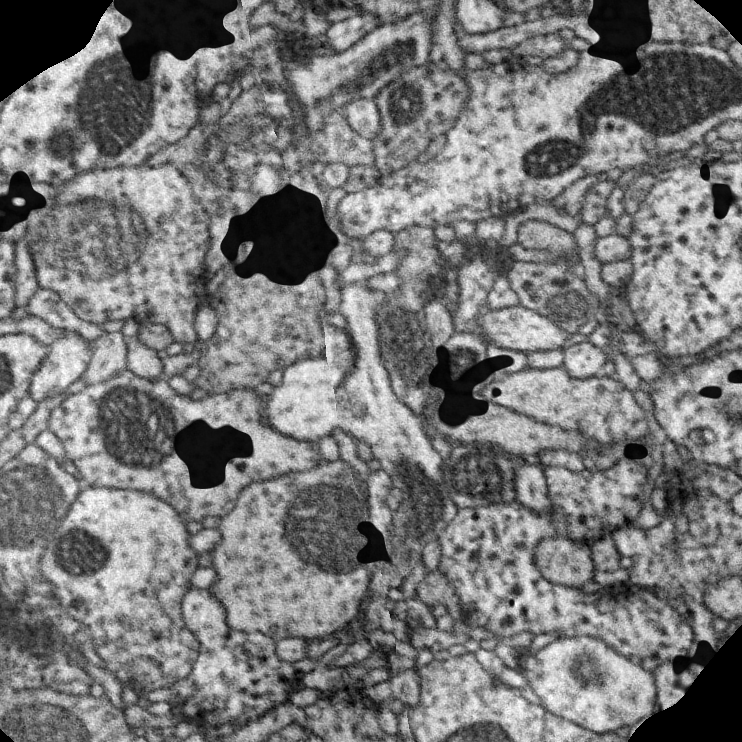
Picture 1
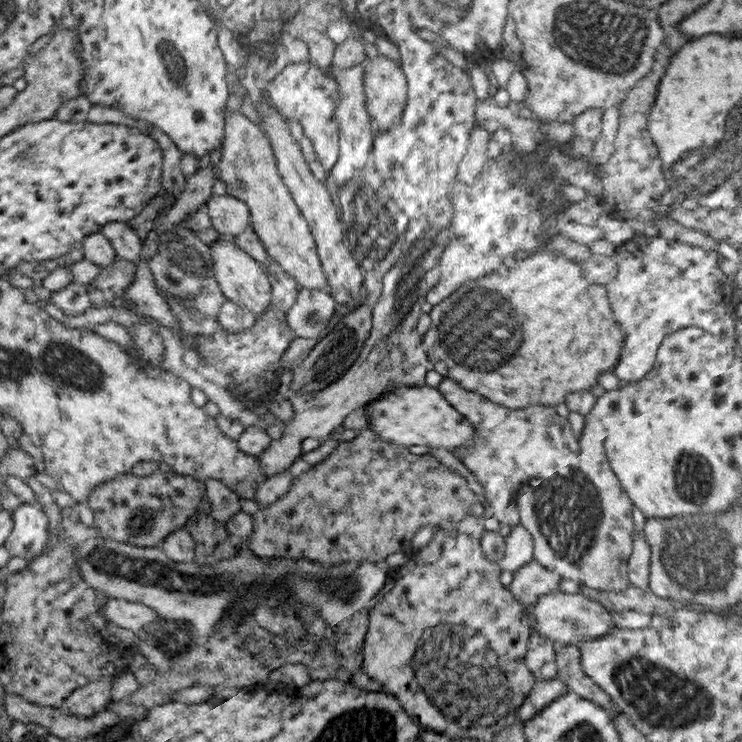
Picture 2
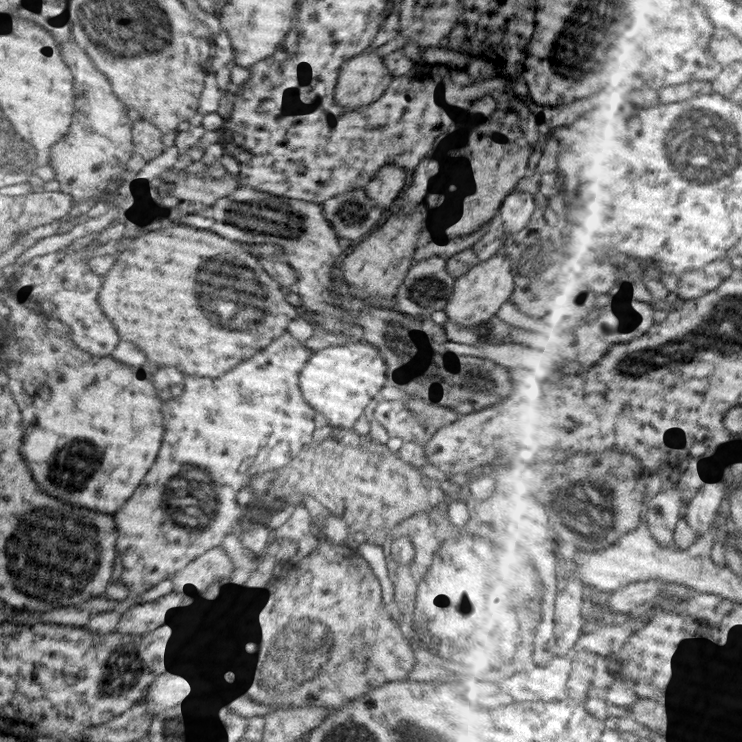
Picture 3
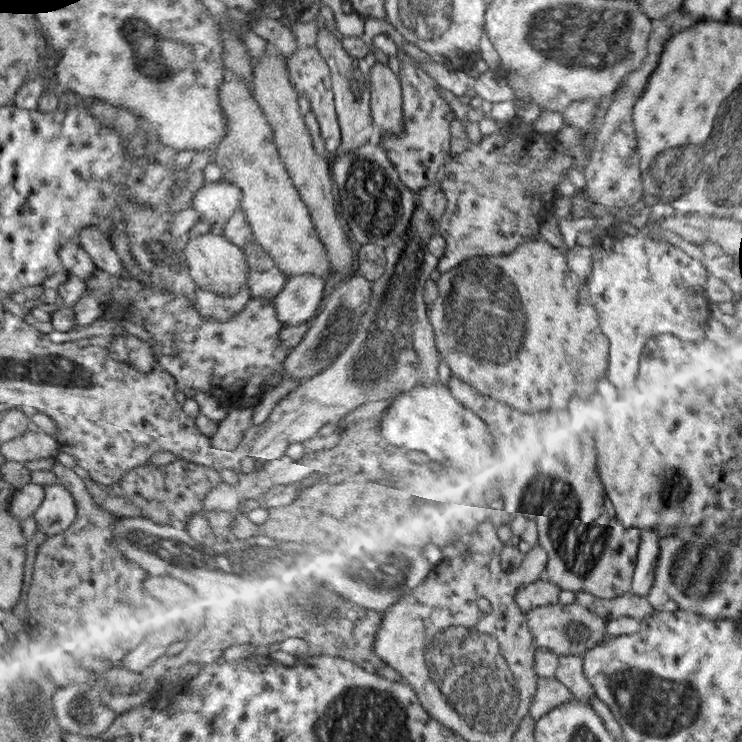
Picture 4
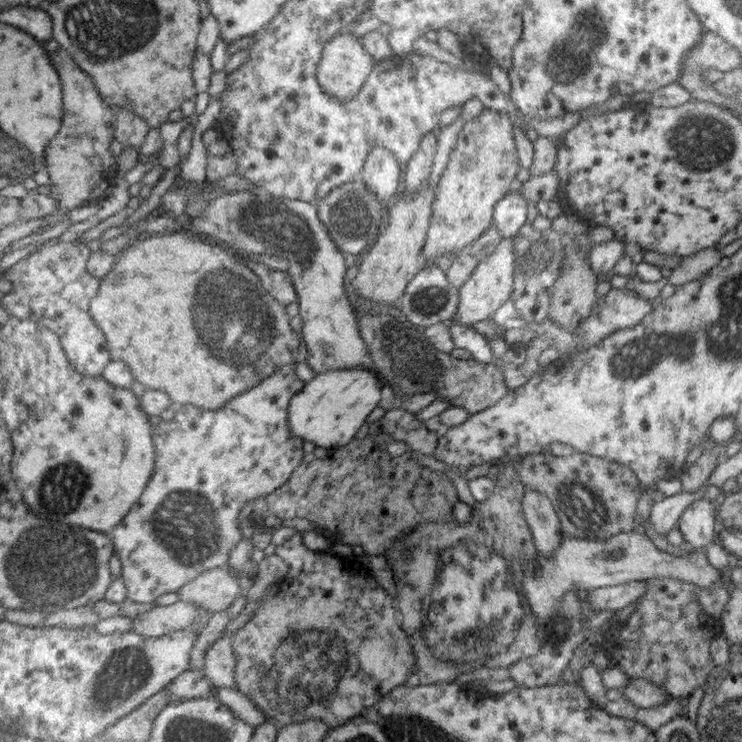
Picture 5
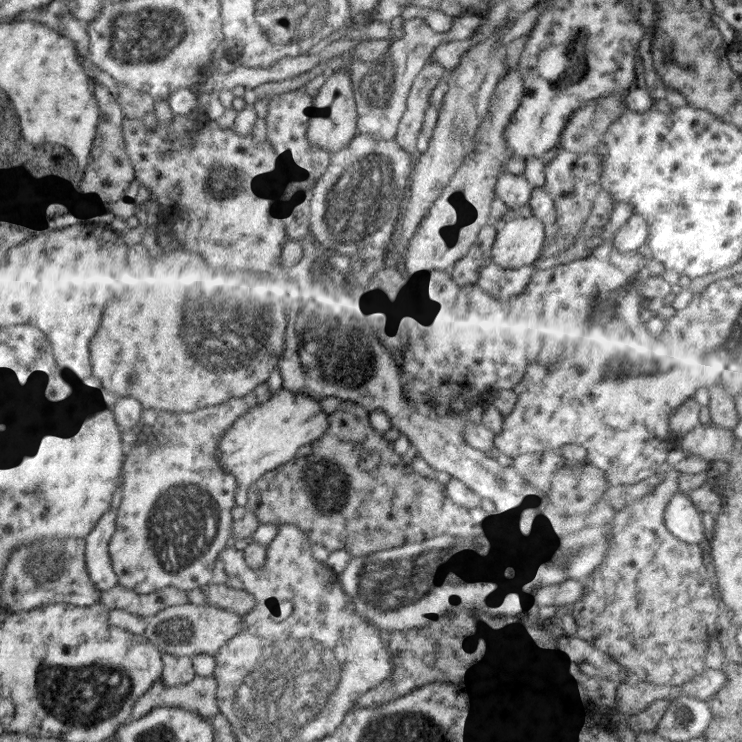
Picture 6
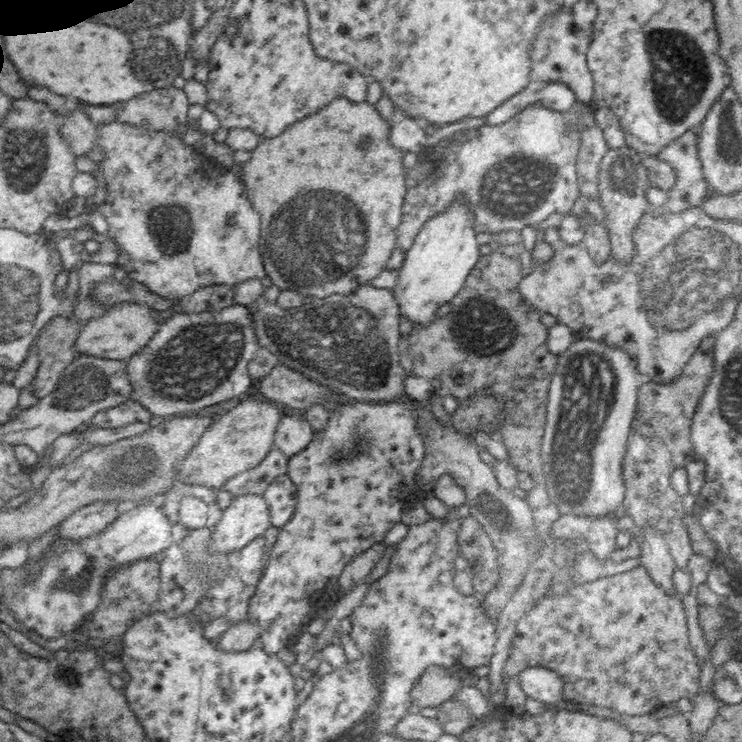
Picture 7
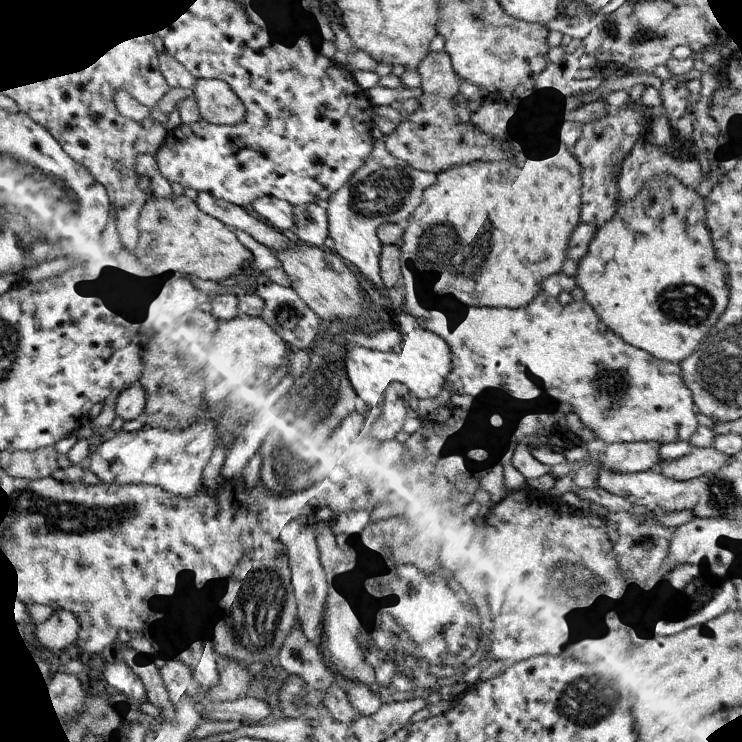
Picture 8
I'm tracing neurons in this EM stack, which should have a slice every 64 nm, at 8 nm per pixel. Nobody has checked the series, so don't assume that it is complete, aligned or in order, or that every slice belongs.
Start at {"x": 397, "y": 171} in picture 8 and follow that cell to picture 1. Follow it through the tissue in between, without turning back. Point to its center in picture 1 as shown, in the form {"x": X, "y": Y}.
{"x": 363, "y": 406}

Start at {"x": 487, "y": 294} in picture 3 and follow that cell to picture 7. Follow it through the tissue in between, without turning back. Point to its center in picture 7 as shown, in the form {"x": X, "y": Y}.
{"x": 246, "y": 516}

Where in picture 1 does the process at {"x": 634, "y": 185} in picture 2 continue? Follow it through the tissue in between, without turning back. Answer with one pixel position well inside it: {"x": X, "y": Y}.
{"x": 346, "y": 722}

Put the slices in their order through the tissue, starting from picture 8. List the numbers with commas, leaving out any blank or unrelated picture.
8, 3, 5, 1, 2, 4, 6, 7

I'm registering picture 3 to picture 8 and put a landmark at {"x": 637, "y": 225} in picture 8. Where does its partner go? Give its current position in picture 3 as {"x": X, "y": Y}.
{"x": 82, "y": 372}

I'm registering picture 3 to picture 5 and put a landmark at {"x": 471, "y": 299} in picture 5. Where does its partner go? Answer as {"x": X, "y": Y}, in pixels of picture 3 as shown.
{"x": 471, "y": 291}

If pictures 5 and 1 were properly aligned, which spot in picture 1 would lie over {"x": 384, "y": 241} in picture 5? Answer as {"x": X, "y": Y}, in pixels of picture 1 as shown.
{"x": 479, "y": 437}

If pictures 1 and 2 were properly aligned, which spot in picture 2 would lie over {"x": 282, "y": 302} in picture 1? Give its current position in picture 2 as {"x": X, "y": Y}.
{"x": 356, "y": 497}

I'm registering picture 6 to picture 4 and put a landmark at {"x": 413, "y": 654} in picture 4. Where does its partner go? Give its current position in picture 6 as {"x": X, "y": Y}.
{"x": 353, "y": 672}

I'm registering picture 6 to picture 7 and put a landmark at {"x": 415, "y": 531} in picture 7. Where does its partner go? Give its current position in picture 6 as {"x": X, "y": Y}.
{"x": 523, "y": 405}

